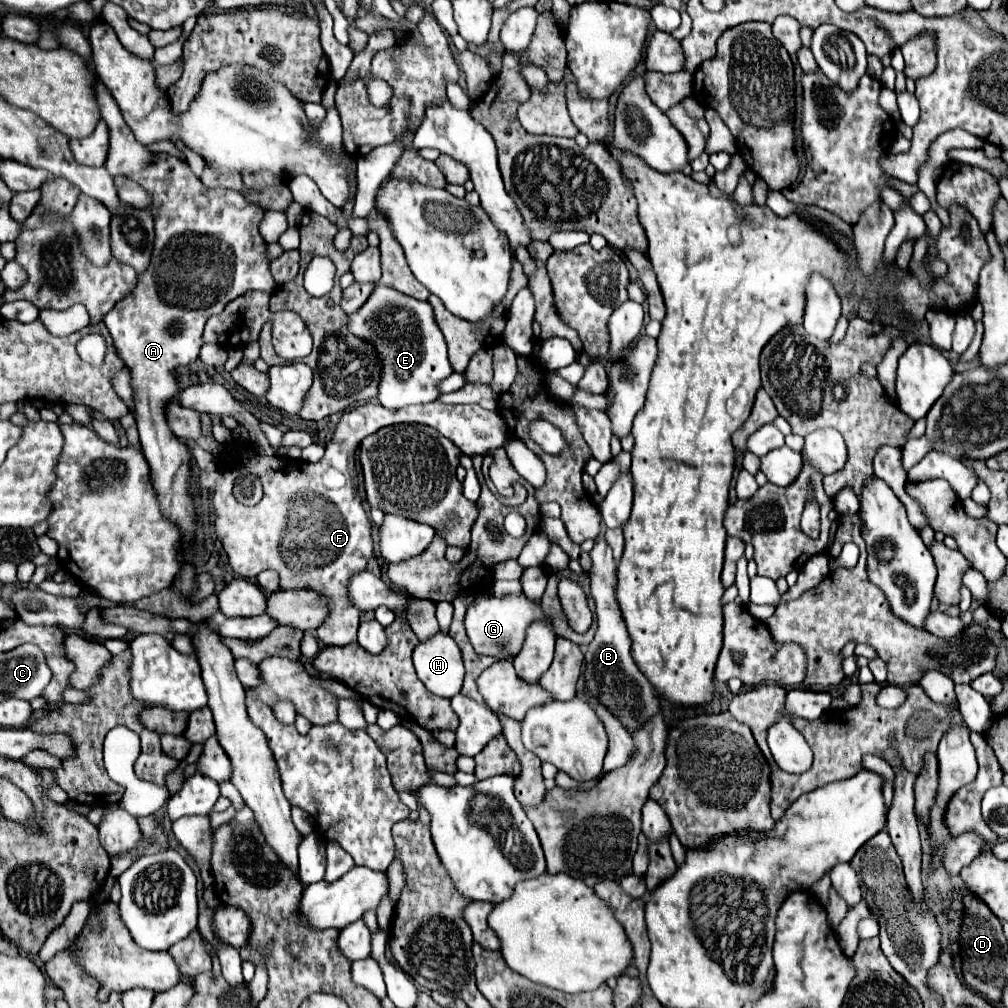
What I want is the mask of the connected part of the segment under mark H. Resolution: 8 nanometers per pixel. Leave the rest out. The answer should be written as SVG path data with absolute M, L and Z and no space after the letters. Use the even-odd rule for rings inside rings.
M437 632L433 638L429 638L427 642L421 642L415 652L413 652L413 664L417 670L417 676L421 678L421 682L437 696L443 698L453 698L457 692L461 692L463 686L465 667L461 660L461 650L459 646L445 634Z

